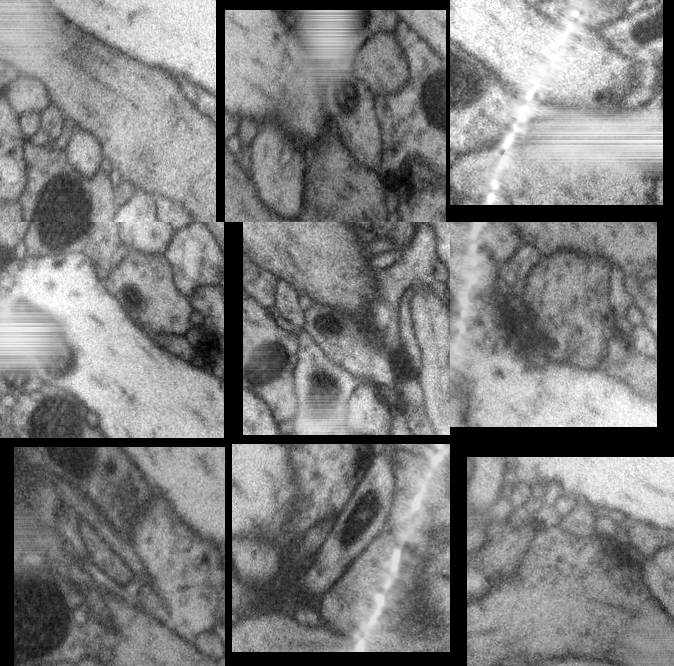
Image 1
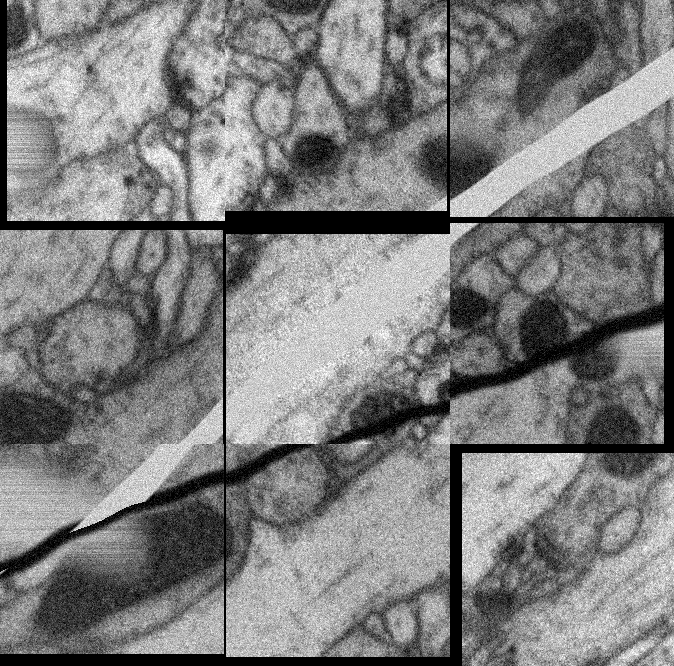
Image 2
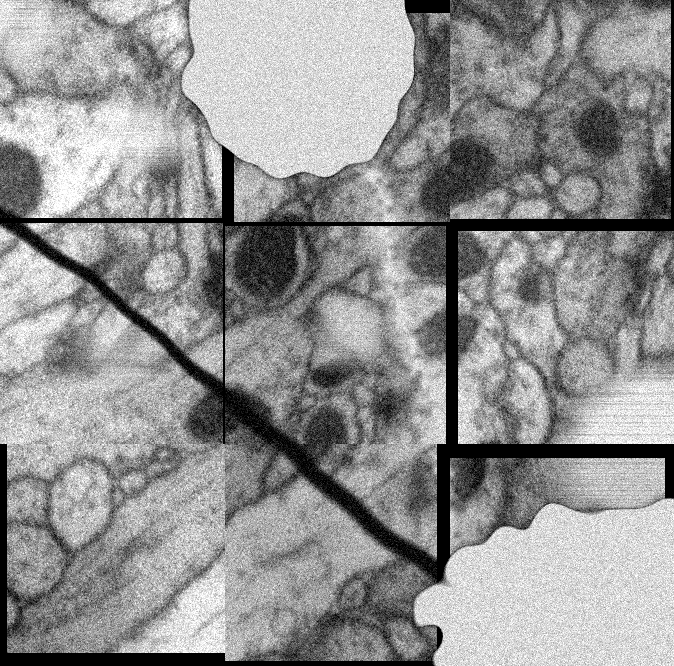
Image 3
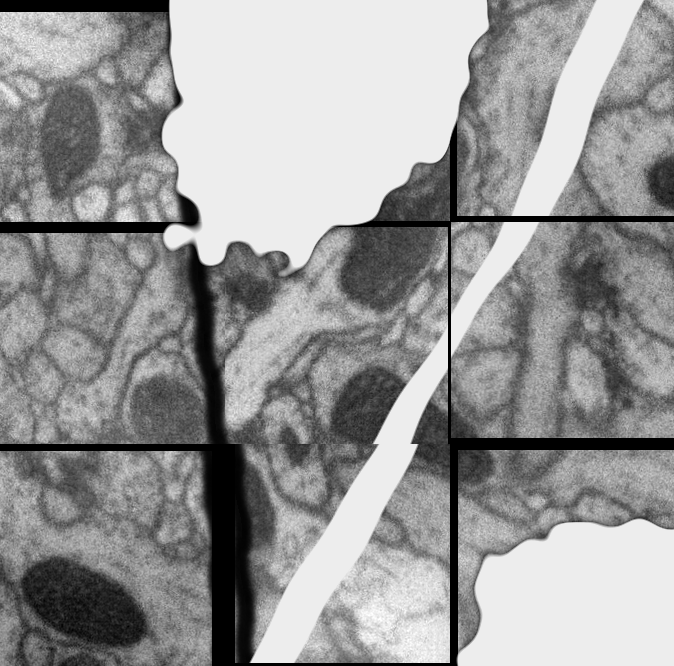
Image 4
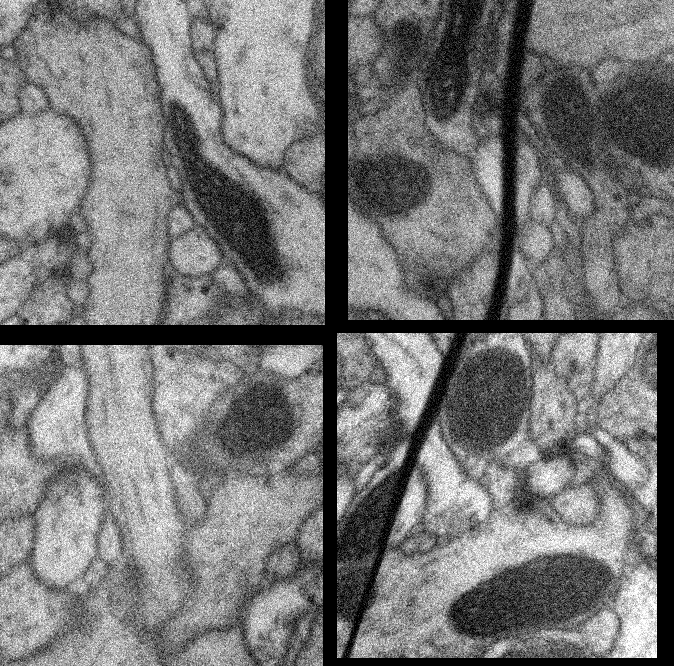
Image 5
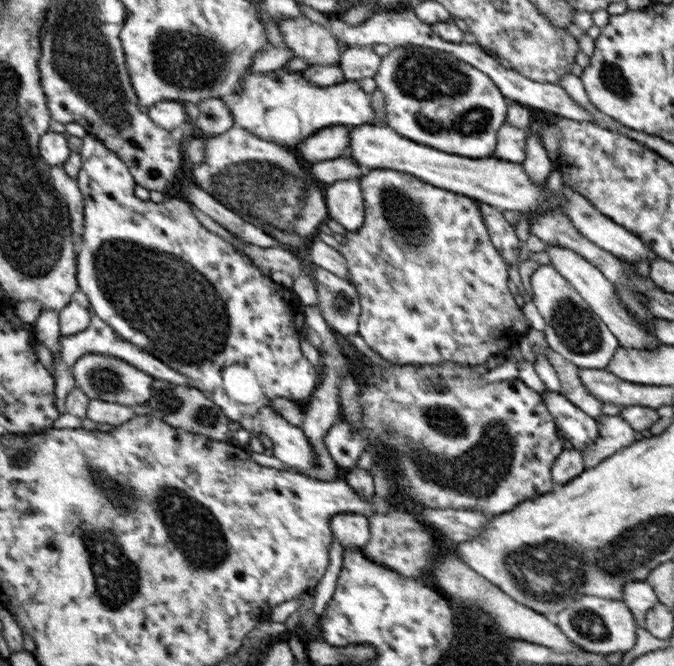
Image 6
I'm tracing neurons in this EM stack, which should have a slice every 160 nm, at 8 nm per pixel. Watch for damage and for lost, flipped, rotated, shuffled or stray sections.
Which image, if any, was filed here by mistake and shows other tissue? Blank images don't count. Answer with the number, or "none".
6

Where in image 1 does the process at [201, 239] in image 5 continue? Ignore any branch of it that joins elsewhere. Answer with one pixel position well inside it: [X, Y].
[500, 239]

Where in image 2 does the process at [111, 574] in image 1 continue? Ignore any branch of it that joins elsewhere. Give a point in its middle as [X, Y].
[618, 532]

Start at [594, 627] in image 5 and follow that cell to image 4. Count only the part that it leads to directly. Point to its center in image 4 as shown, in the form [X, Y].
[37, 656]

